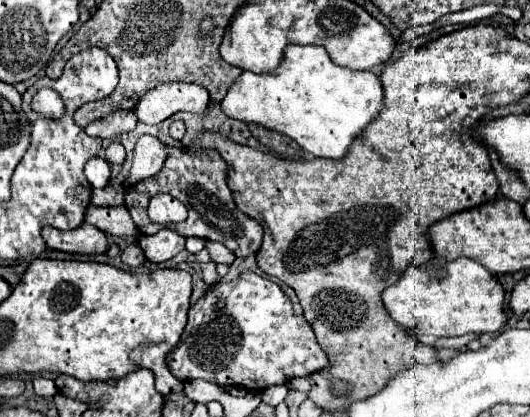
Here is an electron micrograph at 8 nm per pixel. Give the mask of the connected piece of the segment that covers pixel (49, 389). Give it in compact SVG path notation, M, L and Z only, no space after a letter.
M37 377L33 381L33 387L35 387L35 393L37 395L45 395L45 397L53 397L57 393L57 387L51 379L45 379L45 377Z

